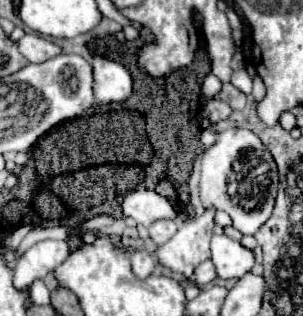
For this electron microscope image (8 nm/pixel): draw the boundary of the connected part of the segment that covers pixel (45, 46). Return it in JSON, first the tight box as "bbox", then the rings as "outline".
{"bbox":[17,33,63,63],"outline":[[[27,33],[23,39],[17,41],[19,43],[19,51],[31,61],[31,63],[43,63],[59,53],[63,53],[63,49],[55,43],[55,41],[49,41],[49,39],[43,39],[35,33]]]}

